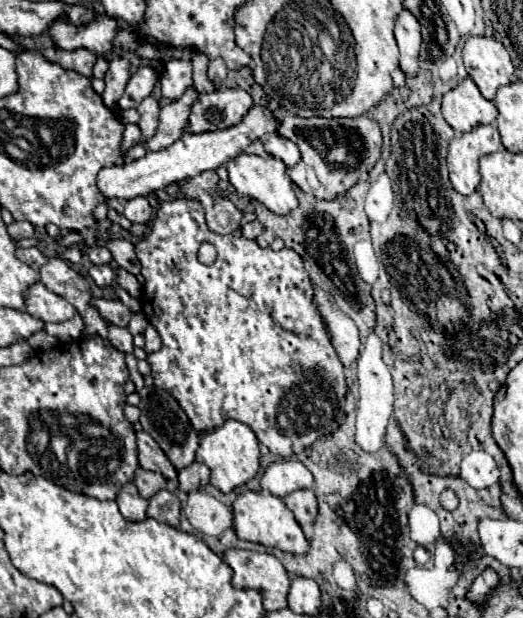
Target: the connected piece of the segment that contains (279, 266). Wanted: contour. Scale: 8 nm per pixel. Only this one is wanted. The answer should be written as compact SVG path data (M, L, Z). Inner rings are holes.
M197 201L161 203L151 233L135 249L141 261L141 275L145 277L141 307L163 341L161 351L147 357L153 381L179 401L197 433L211 431L225 419L237 419L251 427L271 453L289 457L339 429L345 419L349 391L345 367L313 305L313 287L295 251L287 247L281 251L261 249L245 237L213 233ZM205 241L217 249L217 259L211 265L203 265L197 259L197 251Z

